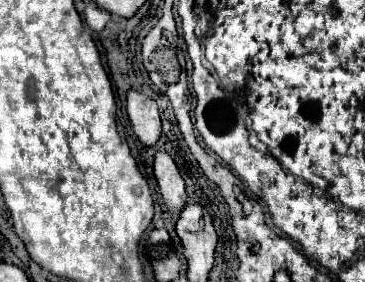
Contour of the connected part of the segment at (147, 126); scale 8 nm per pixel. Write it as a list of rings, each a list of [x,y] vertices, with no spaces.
[[[130,89],[126,95],[126,111],[128,111],[128,119],[138,139],[144,145],[154,145],[162,129],[156,101],[142,91]]]

